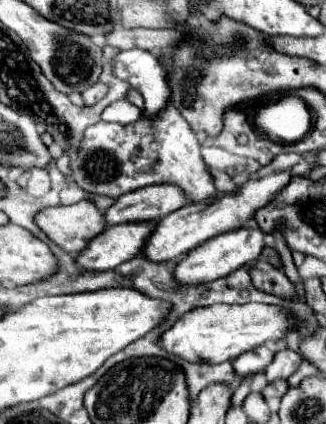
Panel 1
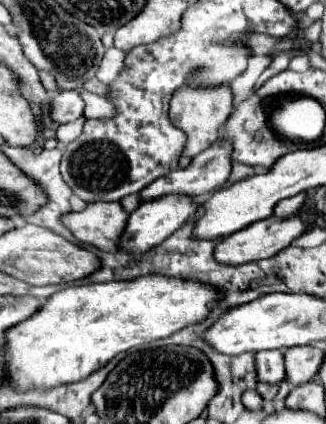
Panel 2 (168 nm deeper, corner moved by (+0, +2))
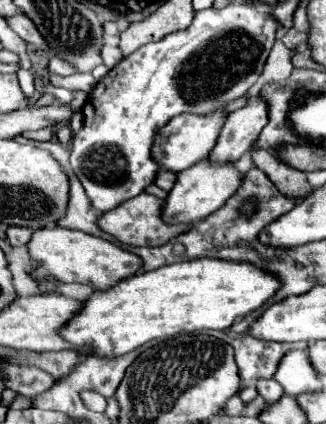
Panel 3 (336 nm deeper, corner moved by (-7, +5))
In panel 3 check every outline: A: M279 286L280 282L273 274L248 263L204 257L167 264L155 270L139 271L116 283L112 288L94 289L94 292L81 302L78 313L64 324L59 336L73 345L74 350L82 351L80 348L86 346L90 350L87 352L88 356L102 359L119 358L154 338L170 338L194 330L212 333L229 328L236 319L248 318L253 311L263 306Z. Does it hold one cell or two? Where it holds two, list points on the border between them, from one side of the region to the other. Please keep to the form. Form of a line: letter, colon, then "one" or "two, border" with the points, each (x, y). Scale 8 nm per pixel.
A: one

